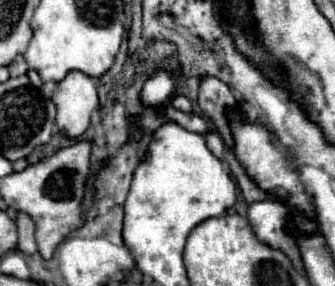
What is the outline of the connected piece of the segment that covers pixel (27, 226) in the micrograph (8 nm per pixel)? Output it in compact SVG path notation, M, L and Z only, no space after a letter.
M17 212L17 230L19 230L19 250L25 254L35 254L37 252L37 242L35 242L35 222L31 220L29 214Z

